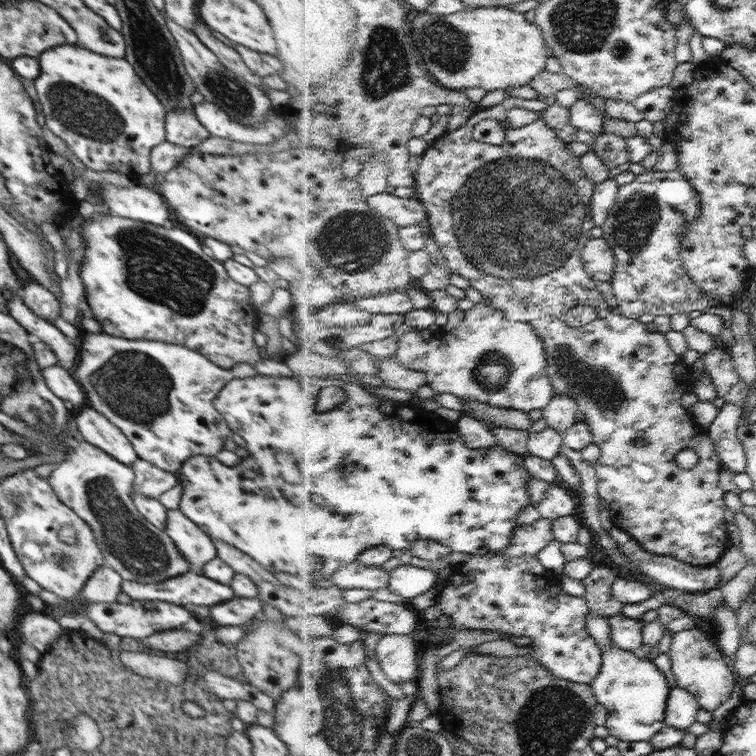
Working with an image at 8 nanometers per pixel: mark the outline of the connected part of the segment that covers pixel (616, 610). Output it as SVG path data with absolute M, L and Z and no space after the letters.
M596 567L590 578L586 578L585 597L591 605L591 612L606 617L623 613L625 604L616 598L613 591L618 580L619 574L606 567Z

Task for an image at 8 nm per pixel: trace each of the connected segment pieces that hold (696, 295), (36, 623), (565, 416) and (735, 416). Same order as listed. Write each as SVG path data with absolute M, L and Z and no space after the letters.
M648 171L637 175L637 179L621 187L616 206L610 213L609 220L604 224L606 241L615 250L619 266L616 267L615 278L612 280L615 296L620 302L621 314L631 320L654 319L665 314L673 317L675 314L687 312L697 315L708 312L712 306L718 306L715 301L689 273L683 261L683 241L687 232L696 226L701 218L703 200L695 184L682 172L678 171Z
M32 612L20 620L20 634L24 642L30 642L37 651L46 654L51 644L62 636L62 628L54 618Z
M557 394L555 399L544 409L549 427L566 434L578 423L578 413L582 412L580 403L572 395Z
M726 402L712 427L706 428L714 446L719 450L725 467L735 473L746 471L744 442L739 438L744 406Z

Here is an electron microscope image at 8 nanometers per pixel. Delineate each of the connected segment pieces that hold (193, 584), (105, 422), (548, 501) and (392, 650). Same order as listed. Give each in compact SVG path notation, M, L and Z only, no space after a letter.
M192 571L152 584L123 580L121 592L135 600L169 602L190 608L214 606L232 600L236 594L230 585L223 585Z
M86 405L75 419L84 441L121 464L131 466L139 458L125 434L96 409Z
M558 482L552 484L551 489L547 490L544 501L540 503L537 509L541 512L543 518L551 519L554 522L576 512L578 504L574 500L575 497L576 495L570 488Z
M385 634L376 647L383 672L394 683L419 680L422 668L418 664L418 640L407 634Z

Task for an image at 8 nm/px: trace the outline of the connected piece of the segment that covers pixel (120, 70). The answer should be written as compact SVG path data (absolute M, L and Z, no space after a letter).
M63 44L45 50L37 57L40 65L40 76L34 80L34 88L36 89L36 96L38 102L42 104L42 118L41 122L56 135L66 142L68 148L87 166L96 172L104 172L104 170L113 170L136 178L142 174L148 174L151 171L150 155L152 148L157 144L165 141L165 124L167 108L160 103L158 97L155 96L147 87L142 79L132 70L132 65L127 60L120 60L120 58L108 58L108 56L98 56L94 52L90 52L87 48L80 47L73 44Z

